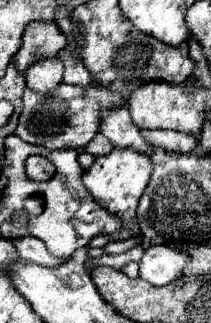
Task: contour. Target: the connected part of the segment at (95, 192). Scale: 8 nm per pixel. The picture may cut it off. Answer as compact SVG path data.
M113 149L109 155L95 159L95 163L83 173L83 183L99 205L103 205L107 211L123 219L123 231L119 235L93 237L89 247L105 247L109 241L123 241L139 235L137 205L143 195L143 189L149 185L149 179L151 179L151 159L145 153L139 153L133 149Z

